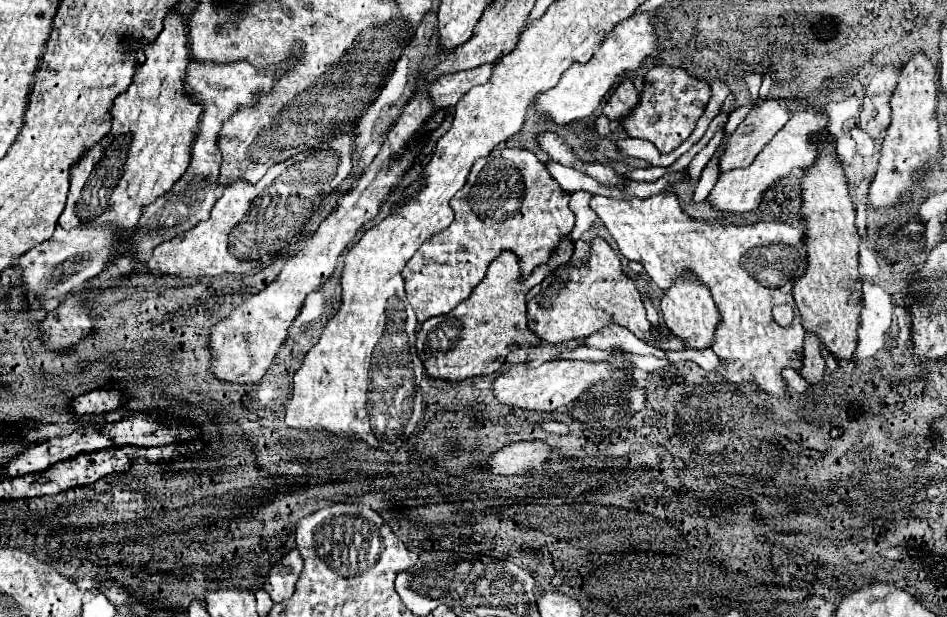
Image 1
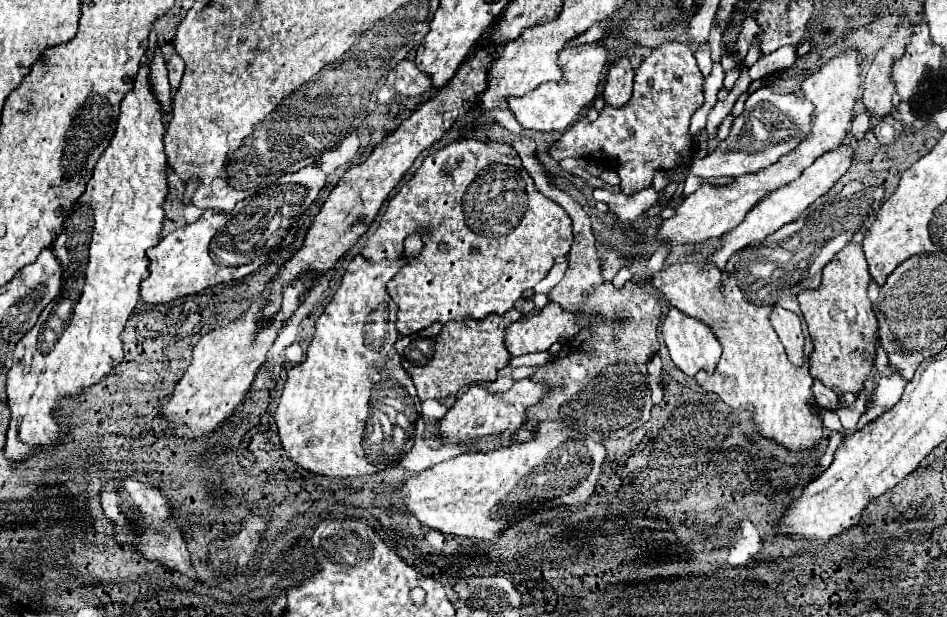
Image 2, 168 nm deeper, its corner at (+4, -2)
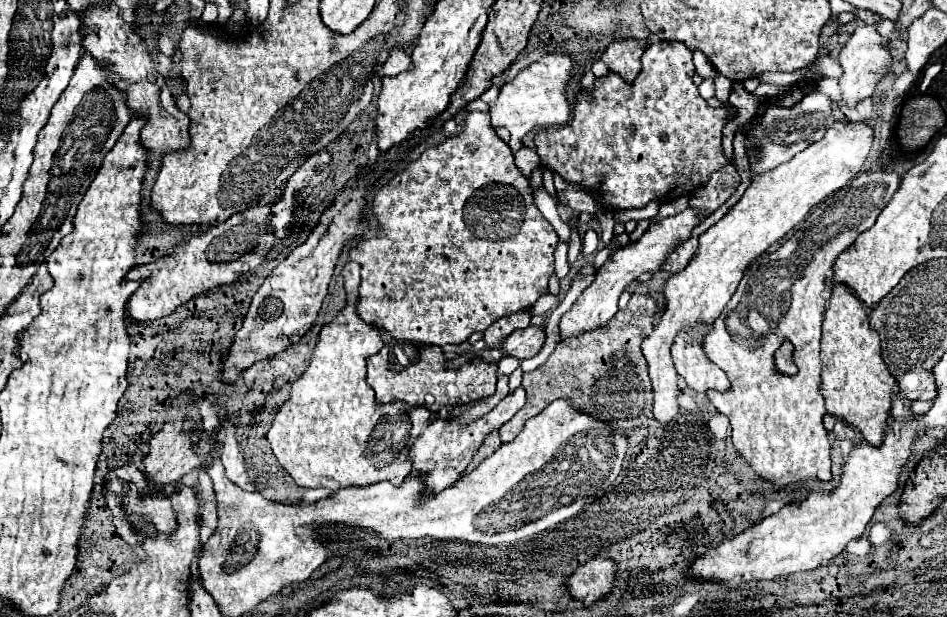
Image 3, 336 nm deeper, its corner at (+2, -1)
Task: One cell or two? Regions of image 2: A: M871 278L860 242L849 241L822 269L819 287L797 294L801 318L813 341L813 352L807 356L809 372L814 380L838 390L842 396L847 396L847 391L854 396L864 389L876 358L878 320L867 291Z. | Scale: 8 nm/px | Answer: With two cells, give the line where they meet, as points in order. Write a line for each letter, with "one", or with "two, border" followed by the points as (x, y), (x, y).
A: one

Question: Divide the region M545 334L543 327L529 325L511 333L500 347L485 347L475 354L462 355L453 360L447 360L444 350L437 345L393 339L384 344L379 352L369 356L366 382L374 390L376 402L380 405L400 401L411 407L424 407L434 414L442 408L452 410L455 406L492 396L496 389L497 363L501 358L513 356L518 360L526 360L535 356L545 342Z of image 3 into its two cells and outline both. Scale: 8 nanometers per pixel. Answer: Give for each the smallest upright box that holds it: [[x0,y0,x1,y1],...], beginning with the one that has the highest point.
[[446,326,546,370],[366,339,497,414]]

